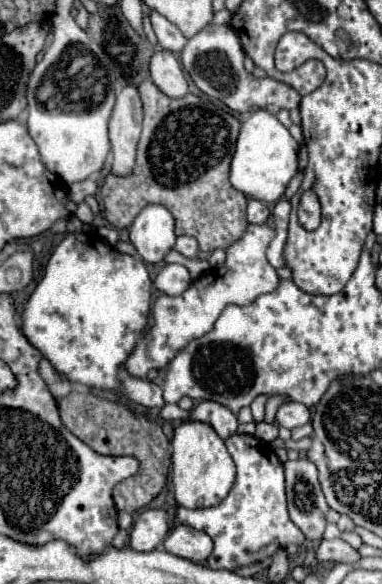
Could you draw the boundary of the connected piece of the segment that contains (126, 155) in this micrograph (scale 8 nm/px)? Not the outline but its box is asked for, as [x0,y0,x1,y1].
[109,86,143,174]

